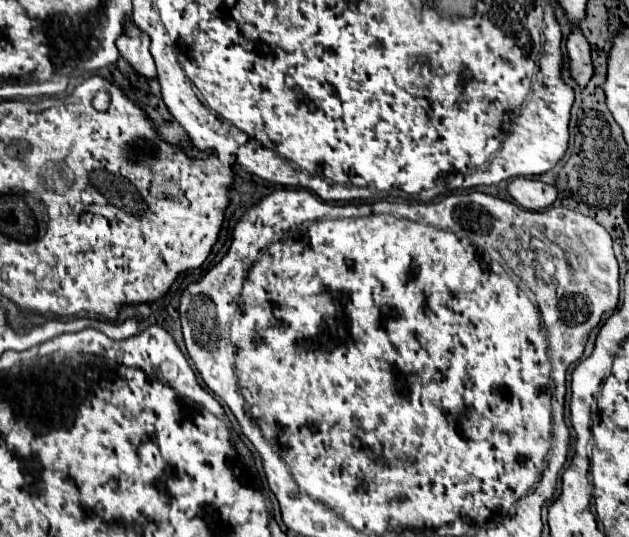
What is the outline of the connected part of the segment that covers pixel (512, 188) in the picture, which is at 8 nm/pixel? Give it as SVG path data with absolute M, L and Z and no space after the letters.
M514 178L508 186L508 192L520 206L528 210L548 208L558 196L556 186L544 184L540 180L528 180L528 178Z

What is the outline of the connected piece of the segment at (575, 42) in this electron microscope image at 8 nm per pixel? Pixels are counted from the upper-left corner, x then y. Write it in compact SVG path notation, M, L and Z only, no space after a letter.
M580 28L572 30L566 48L568 48L568 56L570 56L570 72L572 72L574 80L580 84L580 88L584 88L588 84L588 80L592 78L594 68L592 68L590 44Z

